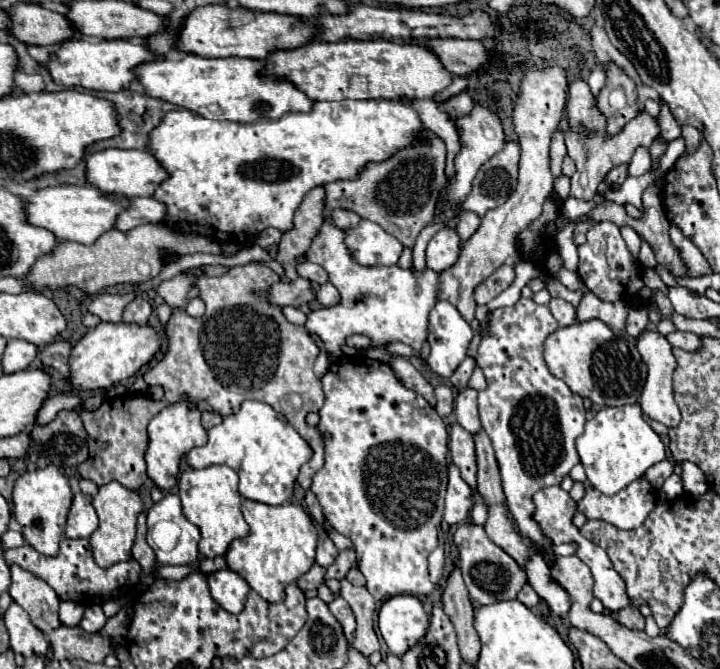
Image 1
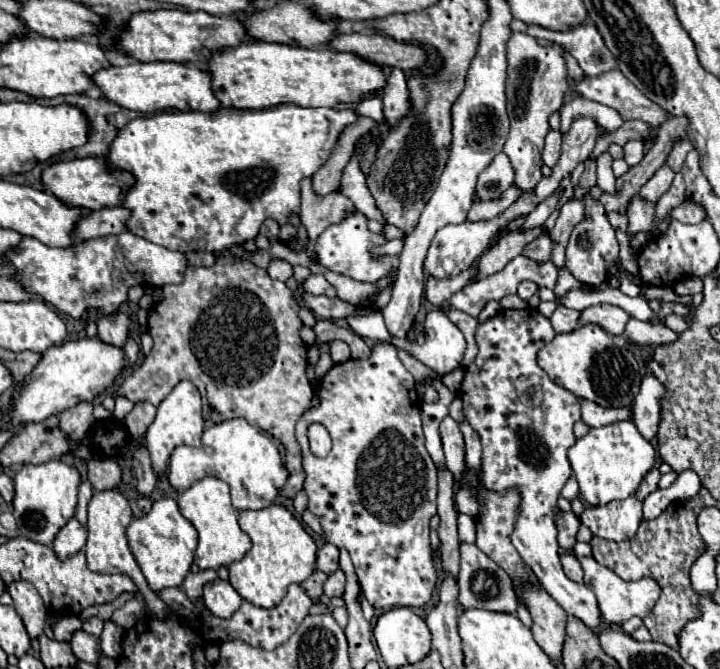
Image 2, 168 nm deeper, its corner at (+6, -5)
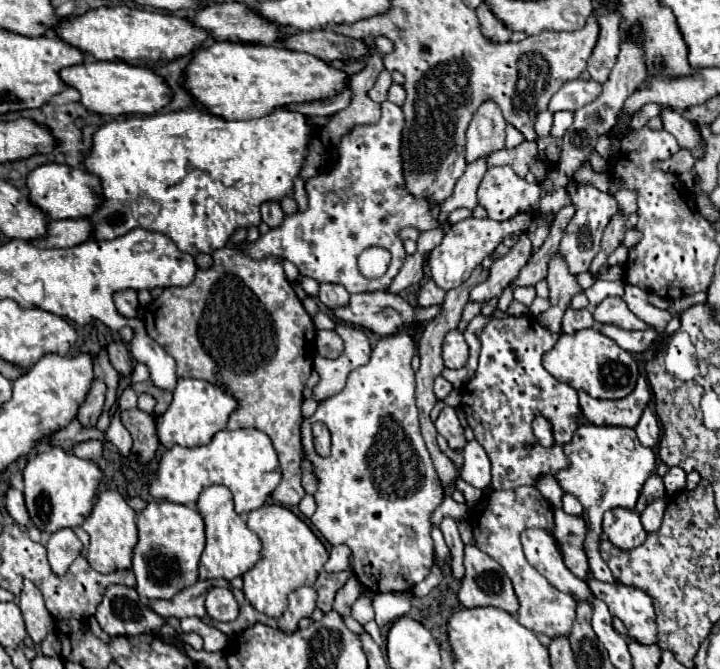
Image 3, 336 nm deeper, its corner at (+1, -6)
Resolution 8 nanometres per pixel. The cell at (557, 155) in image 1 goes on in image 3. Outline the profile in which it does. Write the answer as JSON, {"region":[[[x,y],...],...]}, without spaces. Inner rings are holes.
{"region":[[[540,112],[534,120],[534,132],[536,132],[536,140],[544,138],[550,134],[550,128],[552,128],[552,112]]]}

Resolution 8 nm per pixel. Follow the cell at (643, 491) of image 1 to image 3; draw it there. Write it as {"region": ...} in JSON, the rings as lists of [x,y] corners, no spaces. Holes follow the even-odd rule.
{"region":[[[626,508],[608,510],[604,514],[604,534],[620,550],[632,550],[646,540],[646,530],[642,528],[640,516]]]}

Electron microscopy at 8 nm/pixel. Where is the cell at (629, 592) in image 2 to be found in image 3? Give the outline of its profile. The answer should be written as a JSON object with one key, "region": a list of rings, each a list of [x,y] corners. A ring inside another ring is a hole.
{"region":[[[590,580],[594,596],[598,596],[610,610],[612,616],[618,616],[628,628],[628,636],[640,644],[656,644],[656,622],[654,606],[650,596],[642,590],[624,586],[624,584],[604,584],[600,580]]]}

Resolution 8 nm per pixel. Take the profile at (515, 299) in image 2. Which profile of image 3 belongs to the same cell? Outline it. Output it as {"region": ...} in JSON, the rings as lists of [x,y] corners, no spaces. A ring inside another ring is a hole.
{"region":[[[522,234],[518,238],[518,242],[510,248],[510,252],[490,266],[488,278],[470,290],[468,300],[470,302],[484,302],[494,296],[502,296],[502,290],[516,278],[518,270],[528,262],[530,250],[532,250],[532,244],[530,244],[528,236]]]}

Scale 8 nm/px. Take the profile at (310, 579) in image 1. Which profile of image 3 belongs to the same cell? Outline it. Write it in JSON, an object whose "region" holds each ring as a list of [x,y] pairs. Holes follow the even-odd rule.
{"region":[[[322,570],[318,574],[318,580],[314,584],[316,592],[318,592],[318,608],[328,614],[332,610],[332,602],[334,602],[334,596],[336,592],[342,588],[342,584],[346,584],[346,580],[354,576],[352,570],[346,570],[346,572],[336,572],[336,574],[330,574],[326,570]]]}

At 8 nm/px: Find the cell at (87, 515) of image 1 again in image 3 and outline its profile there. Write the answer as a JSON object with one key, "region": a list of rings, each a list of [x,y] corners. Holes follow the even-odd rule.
{"region":[[[64,528],[50,534],[46,550],[48,550],[48,562],[52,572],[64,576],[68,572],[68,566],[80,556],[82,542],[76,538],[76,534],[70,528]]]}

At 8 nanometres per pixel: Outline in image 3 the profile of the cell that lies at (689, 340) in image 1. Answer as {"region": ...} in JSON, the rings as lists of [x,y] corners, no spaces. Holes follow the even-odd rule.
{"region":[[[602,324],[598,330],[604,336],[612,338],[616,344],[622,344],[622,348],[626,348],[628,352],[644,352],[652,342],[658,340],[658,332],[654,328],[630,332],[630,330],[622,330],[618,326],[612,326],[612,324]]]}

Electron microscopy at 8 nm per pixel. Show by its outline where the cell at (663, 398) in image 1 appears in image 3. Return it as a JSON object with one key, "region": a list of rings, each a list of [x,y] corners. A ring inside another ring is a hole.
{"region":[[[650,408],[644,410],[644,414],[642,414],[642,418],[640,418],[640,422],[636,424],[634,430],[636,430],[636,436],[638,436],[642,446],[654,448],[660,440],[660,424],[658,424],[656,414]]]}

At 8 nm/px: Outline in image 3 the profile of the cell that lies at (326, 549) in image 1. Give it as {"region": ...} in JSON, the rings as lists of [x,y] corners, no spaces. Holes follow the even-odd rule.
{"region":[[[334,546],[330,550],[330,558],[324,564],[326,572],[340,572],[340,570],[350,570],[350,548],[346,546]]]}

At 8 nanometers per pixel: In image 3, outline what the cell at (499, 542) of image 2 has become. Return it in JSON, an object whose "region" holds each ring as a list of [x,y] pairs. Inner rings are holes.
{"region":[[[518,486],[512,490],[494,490],[470,510],[468,522],[472,526],[476,546],[482,552],[486,552],[490,558],[494,558],[512,580],[514,592],[520,600],[518,622],[528,630],[548,634],[550,638],[568,636],[576,616],[576,600],[570,594],[564,594],[558,588],[554,588],[536,568],[532,568],[524,558],[522,544],[520,544],[520,534],[526,528],[544,528],[546,532],[552,534],[554,516],[552,516],[550,502],[544,500],[542,494],[532,486]],[[544,506],[546,506],[546,516],[544,516]]]}

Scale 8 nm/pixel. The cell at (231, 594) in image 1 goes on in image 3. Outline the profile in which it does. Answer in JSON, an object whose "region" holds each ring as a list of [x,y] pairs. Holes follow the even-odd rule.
{"region":[[[212,588],[206,596],[206,612],[216,622],[230,622],[230,620],[236,620],[240,606],[230,590]]]}

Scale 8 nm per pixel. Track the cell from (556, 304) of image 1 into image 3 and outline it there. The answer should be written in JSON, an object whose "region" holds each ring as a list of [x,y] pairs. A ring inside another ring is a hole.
{"region":[[[568,308],[564,312],[564,320],[562,320],[562,332],[566,334],[574,334],[578,330],[584,330],[584,328],[592,328],[596,322],[592,318],[592,312],[590,308],[580,308],[580,310],[574,310],[574,308]]]}

